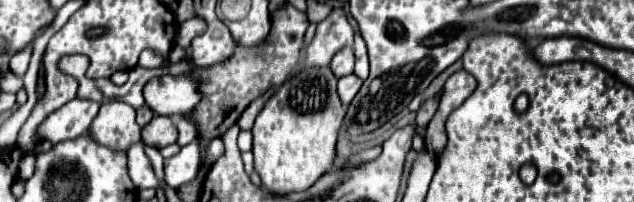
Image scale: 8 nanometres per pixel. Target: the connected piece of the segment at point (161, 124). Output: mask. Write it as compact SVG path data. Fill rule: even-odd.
M154 116L154 120L142 128L142 140L152 148L164 148L178 140L178 128L170 118Z

